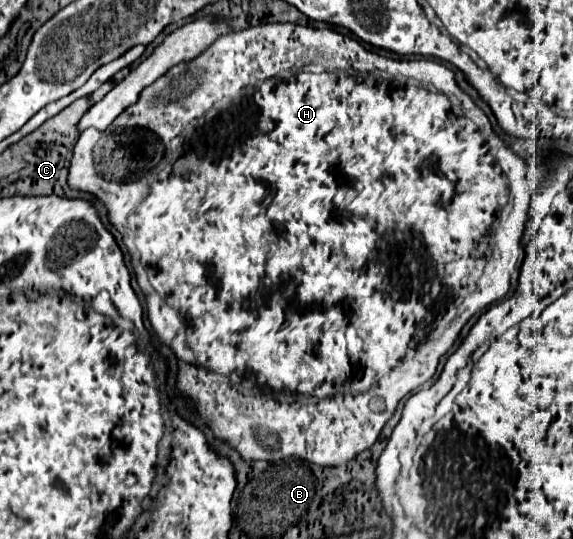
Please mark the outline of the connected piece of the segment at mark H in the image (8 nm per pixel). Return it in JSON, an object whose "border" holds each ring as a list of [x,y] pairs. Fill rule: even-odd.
{"border":[[[265,23],[265,25],[257,25],[257,27],[249,27],[249,29],[245,29],[245,31],[235,31],[235,33],[233,33],[233,35],[225,35],[225,37],[221,37],[221,39],[217,39],[217,41],[215,41],[215,45],[211,45],[211,47],[209,47],[209,49],[207,49],[207,51],[205,51],[205,53],[201,53],[201,57],[197,57],[197,61],[191,61],[191,63],[189,63],[189,65],[177,65],[177,67],[173,67],[173,69],[171,69],[171,71],[169,71],[169,73],[165,73],[165,77],[161,77],[161,81],[157,81],[157,83],[153,83],[153,87],[149,87],[149,89],[145,89],[145,93],[141,93],[141,101],[137,101],[137,105],[131,105],[131,107],[129,107],[129,109],[125,109],[125,113],[121,113],[121,115],[119,115],[119,117],[117,117],[117,119],[115,119],[115,121],[113,121],[113,123],[111,123],[111,125],[109,125],[109,127],[107,127],[107,129],[105,129],[105,131],[103,131],[103,133],[101,133],[101,131],[99,131],[99,129],[85,129],[85,131],[83,131],[83,133],[81,133],[81,137],[79,137],[79,141],[77,141],[77,145],[75,145],[75,155],[73,155],[73,161],[71,161],[71,169],[69,169],[69,175],[71,175],[71,173],[75,173],[75,177],[77,177],[77,185],[79,185],[79,191],[87,191],[87,193],[91,193],[91,195],[95,195],[95,197],[97,197],[97,199],[99,199],[99,201],[103,201],[103,203],[105,203],[105,207],[107,207],[107,211],[109,211],[109,221],[111,221],[111,223],[113,223],[113,225],[115,225],[115,227],[117,227],[117,229],[119,229],[119,231],[123,231],[123,229],[125,229],[125,227],[127,227],[127,235],[125,235],[125,233],[123,233],[123,237],[125,237],[125,243],[127,243],[127,247],[129,247],[129,251],[131,251],[131,257],[133,257],[133,267],[139,267],[139,271],[149,271],[149,281],[151,281],[151,285],[153,285],[153,289],[155,289],[155,291],[157,291],[157,293],[159,293],[159,297],[161,297],[161,299],[163,299],[163,301],[165,301],[165,303],[167,303],[167,305],[169,305],[169,307],[173,307],[173,309],[175,309],[175,311],[177,311],[177,317],[179,317],[179,323],[181,323],[181,325],[179,325],[179,323],[177,323],[177,327],[171,327],[171,329],[169,329],[169,327],[167,327],[167,329],[165,329],[165,327],[163,327],[163,323],[161,323],[161,327],[159,327],[159,323],[157,323],[157,319],[153,319],[153,321],[155,321],[155,323],[153,323],[153,325],[155,325],[155,331],[157,331],[157,335],[159,335],[159,339],[161,339],[161,341],[163,341],[163,343],[167,343],[167,345],[169,345],[169,347],[171,347],[171,349],[173,349],[173,351],[175,351],[175,355],[177,355],[177,363],[179,363],[179,379],[177,379],[177,389],[179,389],[179,391],[181,391],[181,393],[185,393],[185,395],[189,395],[189,397],[191,397],[191,399],[193,399],[193,401],[197,401],[197,409],[199,409],[199,413],[201,413],[201,417],[203,417],[203,419],[205,419],[205,421],[207,421],[207,423],[209,423],[209,427],[211,427],[211,431],[213,431],[213,433],[215,433],[215,437],[219,437],[219,439],[225,439],[225,441],[229,441],[229,443],[231,443],[231,445],[233,445],[233,447],[235,447],[235,449],[237,449],[237,451],[239,451],[239,453],[241,453],[241,457],[243,457],[243,459],[245,459],[245,461],[279,461],[279,459],[285,459],[285,457],[299,457],[299,459],[303,459],[303,461],[309,461],[309,463],[311,463],[311,465],[321,465],[321,467],[327,467],[327,465],[341,465],[341,463],[347,463],[347,461],[351,461],[351,459],[353,459],[353,457],[355,457],[355,455],[357,455],[357,453],[361,453],[361,451],[365,451],[365,449],[367,449],[367,447],[371,447],[371,445],[373,445],[373,443],[375,443],[375,441],[377,441],[377,437],[379,437],[379,433],[381,433],[381,429],[383,429],[383,425],[385,425],[385,423],[387,423],[387,421],[389,421],[389,419],[391,419],[391,417],[393,417],[393,413],[395,413],[395,407],[397,407],[397,405],[399,405],[399,401],[401,401],[401,399],[403,399],[403,397],[405,397],[405,395],[409,395],[409,393],[411,393],[411,391],[413,391],[413,389],[417,389],[417,387],[421,387],[421,385],[423,385],[423,383],[427,383],[427,381],[429,381],[429,379],[431,379],[431,377],[433,377],[433,375],[435,375],[435,369],[437,369],[437,363],[439,363],[439,357],[441,357],[441,355],[445,355],[445,353],[447,353],[447,351],[449,351],[449,349],[451,349],[451,347],[453,347],[453,343],[455,343],[455,339],[457,339],[457,335],[459,335],[459,331],[461,331],[461,327],[455,327],[455,325],[459,325],[459,323],[465,323],[465,321],[467,321],[467,319],[469,319],[469,317],[471,317],[471,315],[473,315],[473,313],[477,313],[477,312],[479,312],[479,311],[481,311],[481,310],[482,310],[482,309],[483,309],[483,308],[486,308],[486,307],[488,307],[488,306],[489,306],[489,305],[491,305],[491,304],[493,304],[493,303],[494,303],[494,302],[496,302],[496,301],[498,301],[498,300],[496,300],[496,293],[487,293],[487,294],[488,294],[488,295],[489,295],[489,298],[490,298],[490,301],[489,301],[489,300],[488,300],[488,304],[487,304],[487,303],[485,303],[485,302],[484,302],[484,298],[486,298],[486,296],[481,296],[481,298],[483,298],[483,301],[480,301],[480,299],[477,299],[477,300],[476,300],[476,301],[475,301],[475,302],[479,302],[479,304],[476,304],[476,305],[479,305],[479,308],[481,308],[481,309],[480,309],[480,310],[476,310],[476,308],[475,308],[475,311],[474,311],[474,310],[473,310],[473,311],[467,311],[467,307],[465,307],[465,311],[463,311],[463,309],[461,309],[461,311],[459,311],[459,309],[457,309],[457,317],[453,317],[453,321],[447,321],[447,323],[445,323],[445,319],[443,319],[443,317],[449,317],[449,313],[453,313],[453,311],[455,311],[455,307],[459,307],[459,305],[461,305],[461,301],[463,301],[463,299],[465,299],[465,297],[469,297],[469,298],[470,298],[470,299],[474,299],[474,298],[480,298],[480,297],[476,297],[476,296],[478,296],[478,295],[479,295],[479,294],[481,294],[481,293],[479,293],[479,292],[474,292],[474,291],[473,291],[473,289],[475,289],[475,283],[477,283],[477,279],[479,279],[479,277],[481,277],[481,273],[483,273],[483,267],[485,267],[485,251],[487,251],[487,247],[489,247],[489,241],[487,241],[487,231],[489,231],[489,227],[491,227],[491,223],[493,223],[493,219],[495,219],[495,211],[497,211],[497,209],[499,209],[499,207],[503,207],[503,205],[505,205],[505,203],[507,203],[507,195],[509,195],[509,183],[507,183],[507,177],[505,177],[505,175],[503,175],[503,171],[501,171],[501,167],[499,167],[499,163],[497,163],[497,159],[495,159],[495,151],[497,151],[497,147],[501,147],[501,143],[499,143],[499,137],[497,137],[497,135],[495,135],[495,139],[493,139],[493,143],[491,143],[491,141],[485,141],[485,137],[481,137],[481,133],[479,133],[479,129],[477,129],[477,125],[475,125],[475,123],[473,123],[473,121],[471,121],[471,119],[469,119],[469,109],[471,109],[471,107],[475,107],[475,103],[473,103],[473,101],[471,101],[471,97],[469,97],[469,95],[467,95],[467,93],[465,93],[465,91],[461,91],[461,89],[459,89],[459,87],[457,87],[457,83],[456,83],[456,81],[455,81],[455,74],[454,74],[454,72],[453,72],[453,71],[452,71],[452,70],[450,70],[450,69],[448,69],[448,68],[447,68],[447,67],[446,67],[446,66],[445,66],[445,65],[444,65],[444,64],[441,64],[441,63],[439,63],[439,62],[437,62],[437,61],[435,61],[435,60],[433,60],[433,59],[424,59],[424,58],[421,58],[421,59],[418,59],[418,60],[417,60],[417,61],[395,61],[395,59],[391,59],[391,57],[381,57],[381,55],[377,55],[377,53],[376,53],[376,52],[374,52],[374,51],[373,51],[373,50],[369,50],[369,49],[366,49],[366,48],[365,48],[365,47],[364,47],[364,46],[363,46],[363,44],[361,44],[361,43],[360,43],[360,42],[359,42],[359,41],[357,41],[357,40],[354,40],[354,39],[352,39],[352,38],[351,38],[351,37],[347,37],[347,35],[341,35],[341,33],[339,33],[339,32],[337,32],[337,31],[336,31],[336,30],[335,30],[335,29],[334,29],[334,28],[332,28],[332,27],[330,27],[330,28],[325,28],[325,29],[317,29],[317,28],[316,28],[316,29],[313,29],[313,28],[312,28],[312,27],[309,27],[309,26],[301,26],[301,25],[296,25],[296,24],[291,24],[291,23],[277,23],[277,25],[273,25],[273,23]],[[313,65],[315,65],[315,67],[317,67],[317,65],[319,65],[319,73],[309,73],[309,71],[301,71],[301,69],[309,69],[309,67],[313,67]],[[281,73],[289,73],[289,77],[287,77],[287,79],[281,79]],[[179,135],[181,135],[181,147],[183,147],[183,153],[181,153],[181,155],[179,155],[179,157],[177,157],[177,159],[175,159],[175,161],[173,161],[173,159],[171,159],[171,161],[169,161],[169,163],[167,163],[167,167],[165,167],[165,169],[163,169],[163,171],[159,171],[159,173],[157,173],[157,177],[155,177],[155,185],[151,185],[151,197],[149,197],[149,199],[145,199],[145,197],[147,197],[147,195],[149,195],[149,179],[151,179],[151,175],[153,175],[153,173],[151,173],[151,171],[153,171],[153,169],[155,169],[155,167],[157,167],[157,165],[159,165],[159,161],[161,161],[161,159],[163,159],[163,155],[165,155],[165,149],[167,149],[167,143],[171,143],[171,141],[173,141],[173,139],[175,139],[175,137],[179,137]],[[111,147],[113,147],[113,161],[97,161],[97,155],[95,155],[95,153],[97,153],[97,149],[101,149],[101,153],[103,153],[103,151],[107,151],[107,157],[109,157],[109,149],[111,149]],[[421,233],[427,233],[427,241],[429,241],[429,249],[427,249],[427,247],[425,247],[425,243],[427,243],[427,241],[421,241]],[[433,257],[437,257],[437,267],[435,267],[435,269],[437,269],[437,271],[435,271],[435,277],[433,277]],[[431,291],[433,291],[433,293],[437,293],[437,299],[431,299]]]}

